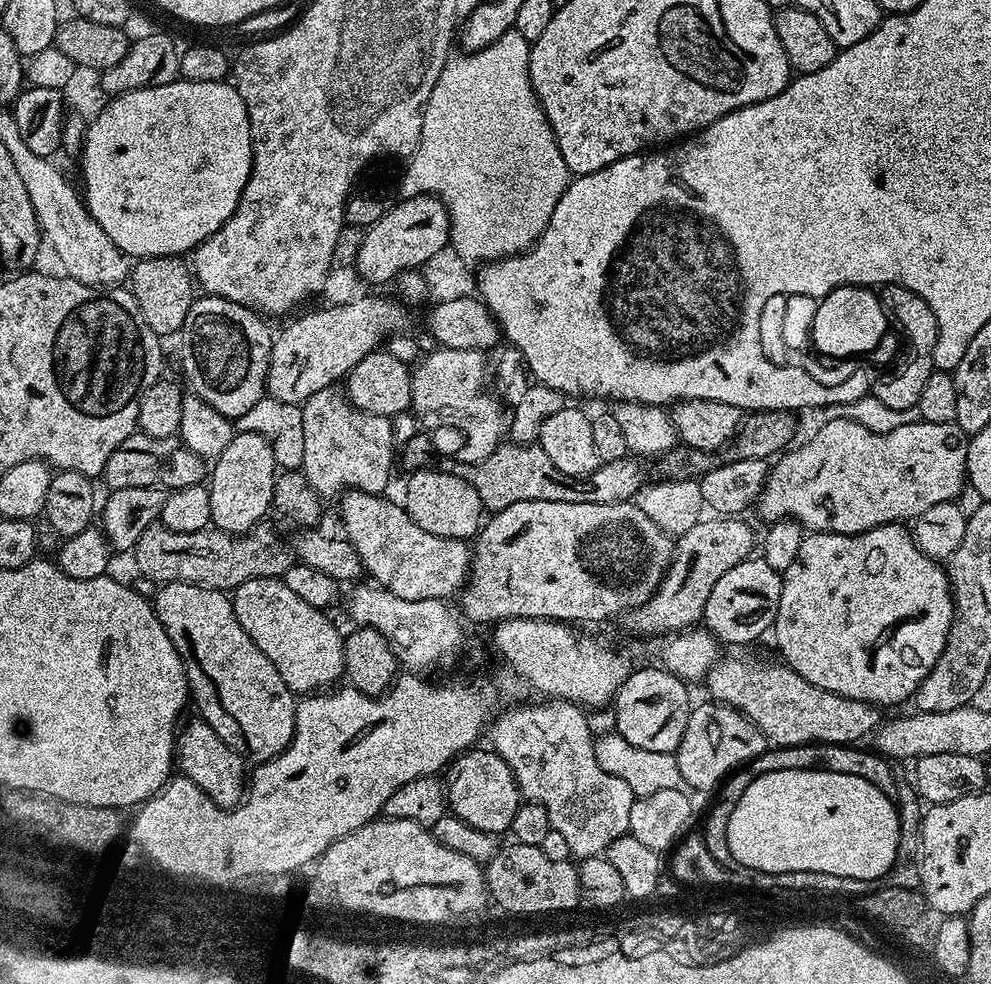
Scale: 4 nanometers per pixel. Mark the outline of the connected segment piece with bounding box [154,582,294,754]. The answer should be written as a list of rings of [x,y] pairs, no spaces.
[[[164,582],[157,588],[156,618],[180,655],[186,688],[192,691],[199,719],[241,754],[287,745],[294,731],[293,693],[274,670],[274,662],[242,630],[229,597],[203,584]]]

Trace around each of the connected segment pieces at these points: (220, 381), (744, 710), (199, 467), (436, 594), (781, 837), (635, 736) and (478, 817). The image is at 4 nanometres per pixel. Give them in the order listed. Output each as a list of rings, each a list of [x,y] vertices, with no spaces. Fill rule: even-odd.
[[[207,294],[193,299],[190,310],[186,314],[186,322],[181,326],[180,364],[184,367],[184,376],[188,379],[191,395],[202,398],[218,414],[229,418],[240,417],[255,403],[266,396],[266,381],[268,378],[268,355],[272,353],[273,333],[268,333],[264,325],[265,317],[259,311],[253,310],[233,300],[221,296]]]
[[[717,659],[712,665],[708,675],[702,681],[703,687],[708,687],[708,692],[713,701],[727,705],[735,712],[740,712],[760,733],[765,741],[773,745],[794,747],[798,744],[843,744],[855,745],[858,740],[871,737],[872,733],[882,723],[882,712],[877,705],[858,702],[850,698],[842,698],[830,690],[822,690],[806,678],[802,678],[793,668],[783,662],[777,664],[754,664],[748,660]]]
[[[133,434],[110,454],[102,473],[102,480],[114,488],[162,488],[175,490],[191,484],[201,483],[206,476],[205,461],[191,452],[176,436],[154,438],[143,434]]]
[[[348,490],[339,497],[340,520],[344,523],[343,535],[352,543],[358,558],[362,562],[365,573],[379,587],[398,598],[406,598],[410,602],[423,600],[447,601],[451,592],[457,593],[465,583],[470,567],[470,548],[465,541],[454,538],[442,538],[438,534],[426,534],[422,526],[418,526],[399,503],[383,500],[383,495],[375,492],[358,492]]]
[[[818,768],[762,772],[746,786],[729,814],[728,852],[741,869],[756,874],[821,871],[844,878],[887,877],[900,841],[900,814],[893,799],[862,777],[825,772]]]
[[[637,667],[620,683],[615,694],[616,724],[614,730],[630,746],[638,746],[638,750],[658,750],[659,752],[675,753],[680,745],[684,727],[688,721],[690,703],[685,681],[672,675],[663,667]]]
[[[469,750],[447,765],[447,807],[451,815],[457,816],[464,824],[469,824],[480,832],[507,833],[511,829],[512,818],[522,803],[520,789],[517,788],[516,779],[512,777],[512,771],[501,756],[491,750],[476,751]]]

